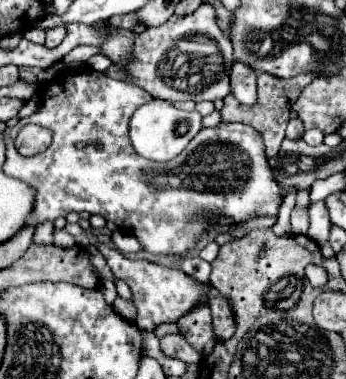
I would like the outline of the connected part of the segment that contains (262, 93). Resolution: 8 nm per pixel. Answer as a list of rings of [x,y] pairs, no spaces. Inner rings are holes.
[[[308,72],[308,74],[294,76],[290,80],[282,80],[282,78],[276,78],[270,74],[258,74],[258,104],[244,106],[238,100],[234,100],[234,96],[226,96],[224,106],[220,110],[220,118],[222,118],[222,122],[242,122],[242,124],[250,124],[252,128],[256,128],[264,136],[266,156],[272,158],[278,154],[280,144],[286,138],[286,126],[288,126],[290,112],[292,112],[292,100],[296,100],[300,96],[302,88],[308,86],[314,78],[318,78],[318,74],[320,72]]]

